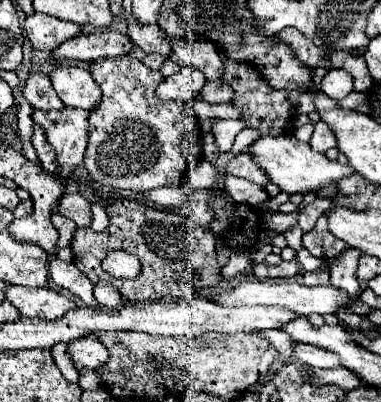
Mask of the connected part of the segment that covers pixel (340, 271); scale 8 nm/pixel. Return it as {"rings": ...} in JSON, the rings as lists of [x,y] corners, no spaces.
{"rings":[[[348,249],[342,257],[332,259],[330,263],[330,285],[332,287],[342,287],[350,297],[362,293],[358,281],[356,281],[356,265],[360,259],[360,251]]]}

